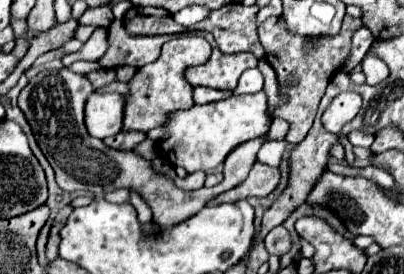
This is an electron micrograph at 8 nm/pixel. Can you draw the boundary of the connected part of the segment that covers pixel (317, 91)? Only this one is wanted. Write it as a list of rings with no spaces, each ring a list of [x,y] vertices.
[[[270,17],[258,27],[260,41],[264,45],[265,59],[276,71],[276,79],[280,83],[280,91],[288,95],[288,103],[280,103],[270,111],[270,117],[282,117],[290,123],[290,131],[286,135],[288,143],[300,143],[316,117],[318,103],[332,81],[334,73],[342,69],[344,61],[350,55],[350,43],[356,29],[362,27],[360,17],[344,17],[342,29],[336,35],[318,35],[318,37],[302,37],[296,33],[290,33],[286,27],[284,17]]]

